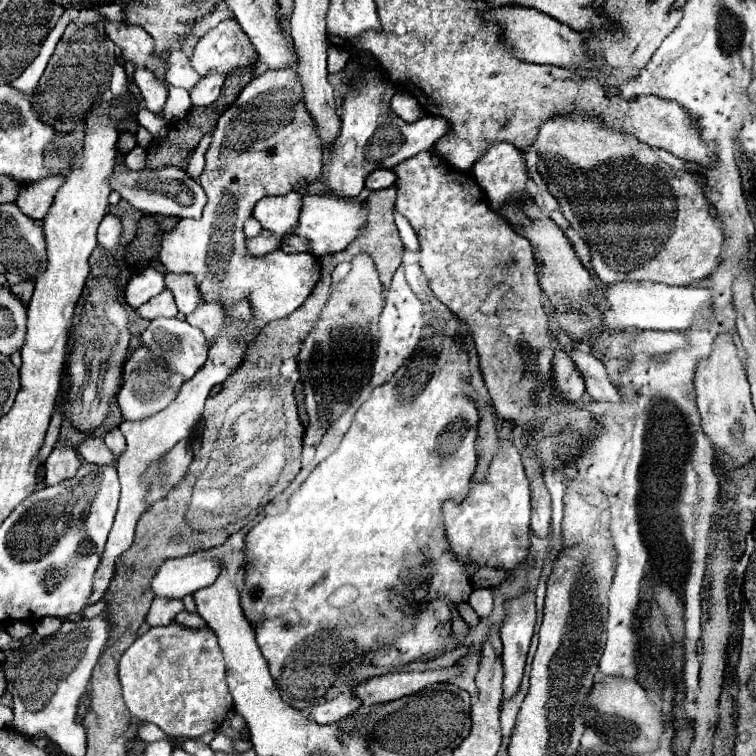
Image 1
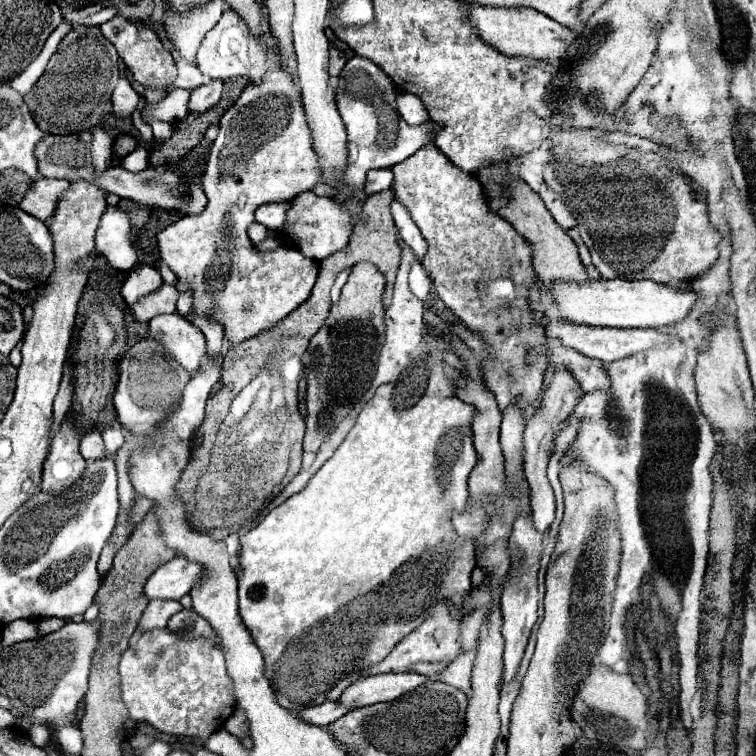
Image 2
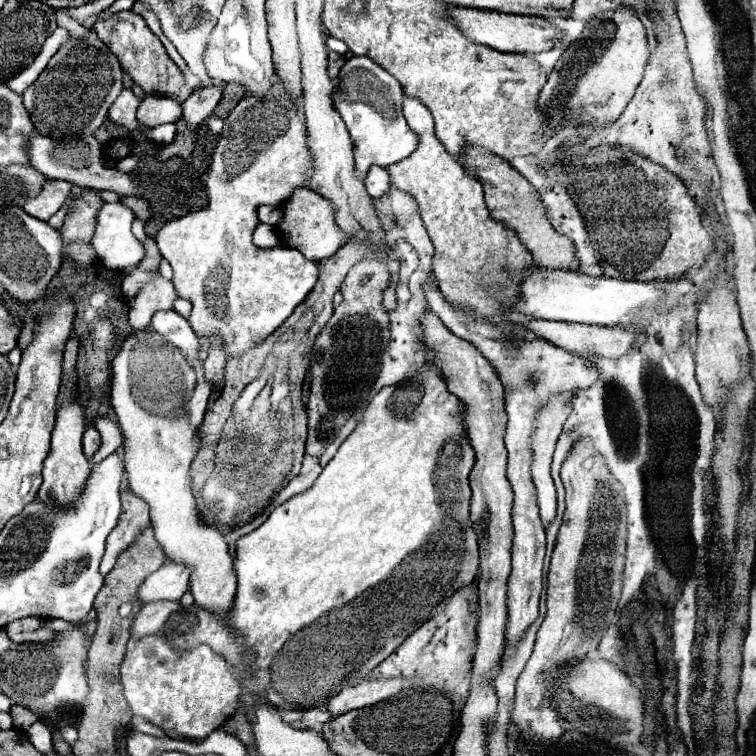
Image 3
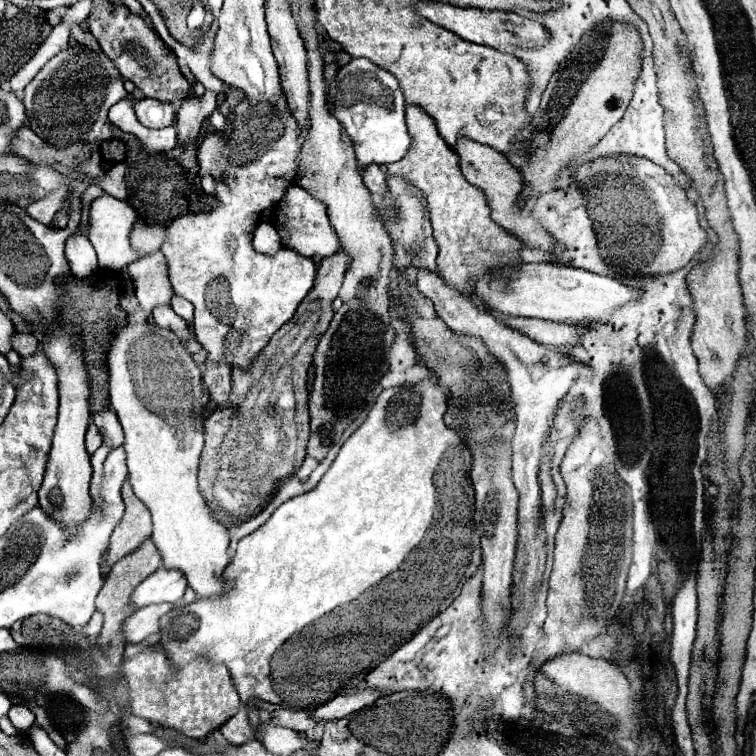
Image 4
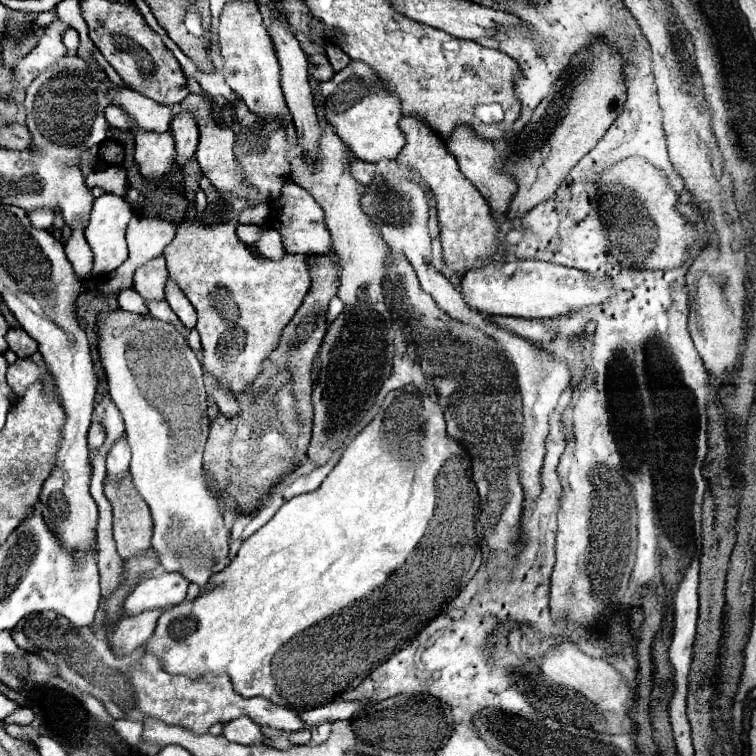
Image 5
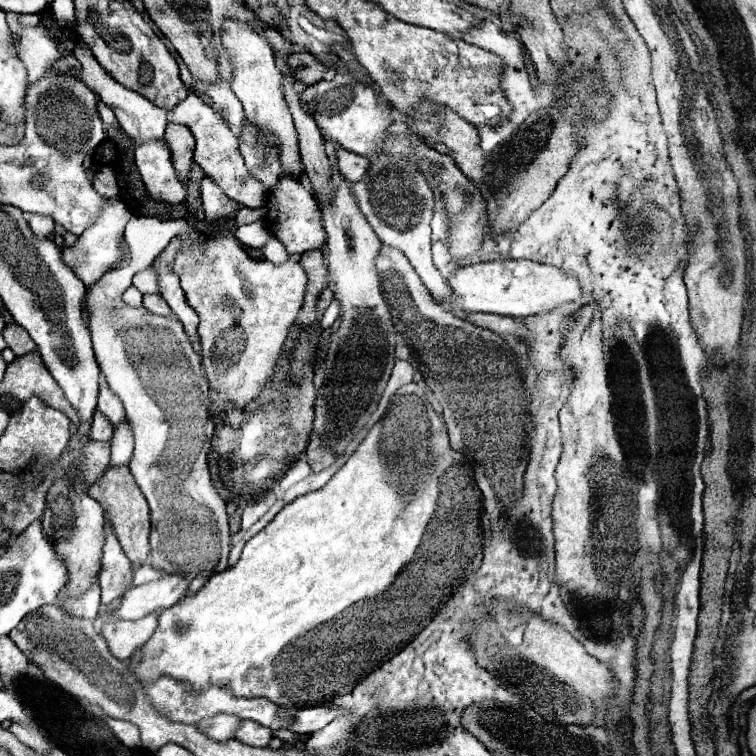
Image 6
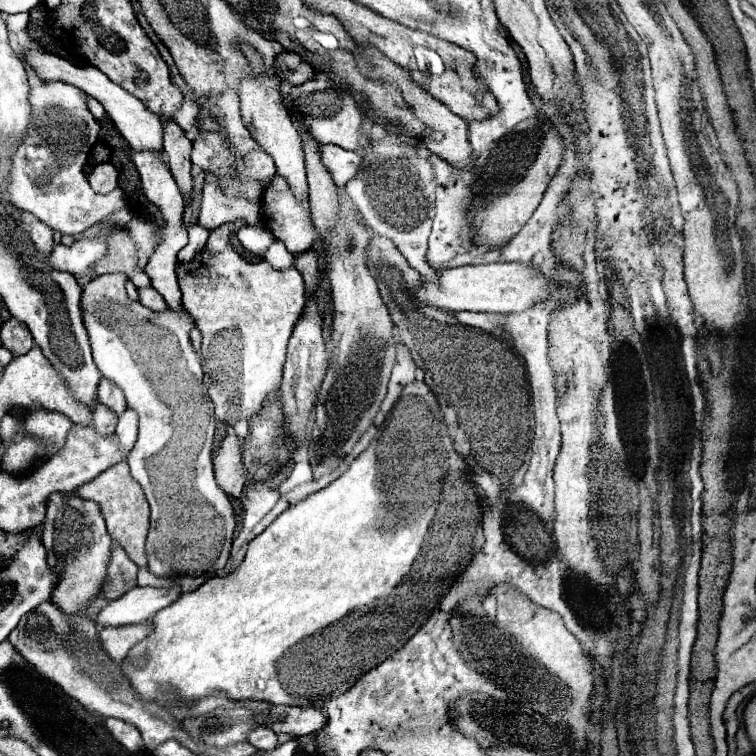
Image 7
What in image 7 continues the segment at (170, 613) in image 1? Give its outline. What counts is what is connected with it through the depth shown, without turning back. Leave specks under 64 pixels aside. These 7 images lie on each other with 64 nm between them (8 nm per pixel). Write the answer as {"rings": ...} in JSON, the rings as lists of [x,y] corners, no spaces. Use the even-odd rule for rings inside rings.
{"rings":[[[146,620],[144,624],[130,624],[130,626],[112,626],[102,628],[100,640],[102,648],[108,652],[108,656],[116,662],[122,662],[128,654],[128,650],[142,642],[152,632],[152,622]]]}

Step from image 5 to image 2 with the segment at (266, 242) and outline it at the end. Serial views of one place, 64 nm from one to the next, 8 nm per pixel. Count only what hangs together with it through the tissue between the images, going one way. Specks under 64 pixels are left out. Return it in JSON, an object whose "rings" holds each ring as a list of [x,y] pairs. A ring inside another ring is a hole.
{"rings":[[[254,222],[250,228],[248,228],[248,236],[250,236],[250,240],[256,244],[256,242],[262,242],[266,236],[268,236],[268,228],[264,228],[262,224],[258,224],[258,222]]]}

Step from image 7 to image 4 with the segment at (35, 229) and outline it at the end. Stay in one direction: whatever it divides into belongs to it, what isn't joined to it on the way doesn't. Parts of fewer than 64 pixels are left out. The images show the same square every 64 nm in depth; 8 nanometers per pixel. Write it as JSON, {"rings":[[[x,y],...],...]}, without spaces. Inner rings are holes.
{"rings":[[[62,186],[62,188],[54,190],[54,192],[50,192],[48,196],[44,196],[42,200],[32,202],[32,204],[26,208],[26,212],[28,212],[34,220],[38,220],[38,222],[42,222],[42,224],[50,224],[52,218],[54,218],[54,214],[62,208],[62,202],[64,202],[66,194],[68,194],[68,188]]]}

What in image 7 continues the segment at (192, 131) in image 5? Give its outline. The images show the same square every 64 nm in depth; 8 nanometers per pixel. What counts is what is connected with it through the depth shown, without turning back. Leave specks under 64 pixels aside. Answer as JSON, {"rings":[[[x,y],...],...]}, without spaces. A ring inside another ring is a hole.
{"rings":[[[168,122],[164,126],[164,154],[172,170],[172,176],[180,184],[180,190],[186,200],[190,198],[190,192],[192,192],[190,152],[192,152],[192,140],[184,136],[184,130],[178,124]]]}

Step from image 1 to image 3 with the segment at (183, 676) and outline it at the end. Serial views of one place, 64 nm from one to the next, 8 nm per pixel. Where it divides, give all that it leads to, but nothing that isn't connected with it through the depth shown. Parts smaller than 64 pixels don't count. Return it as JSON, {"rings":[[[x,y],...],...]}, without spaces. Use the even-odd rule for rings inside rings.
{"rings":[[[162,634],[144,636],[132,652],[126,652],[120,664],[120,676],[132,714],[146,718],[170,736],[176,732],[182,738],[204,740],[210,732],[222,728],[238,710],[240,682],[234,678],[226,660],[206,644],[192,650],[178,650]]]}

